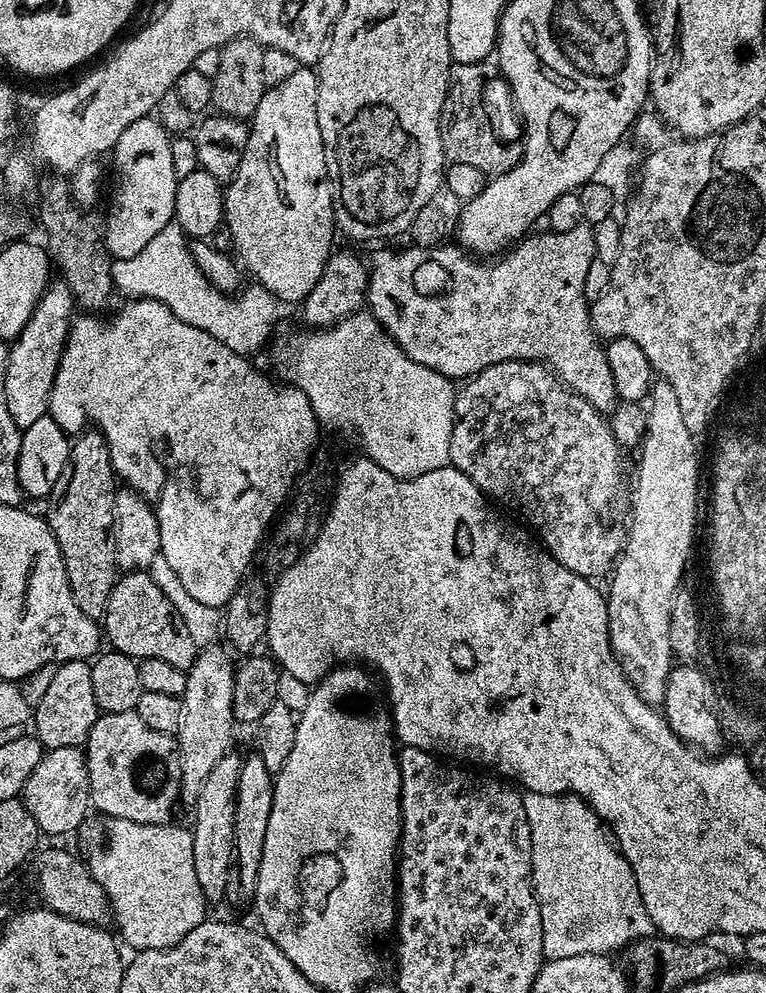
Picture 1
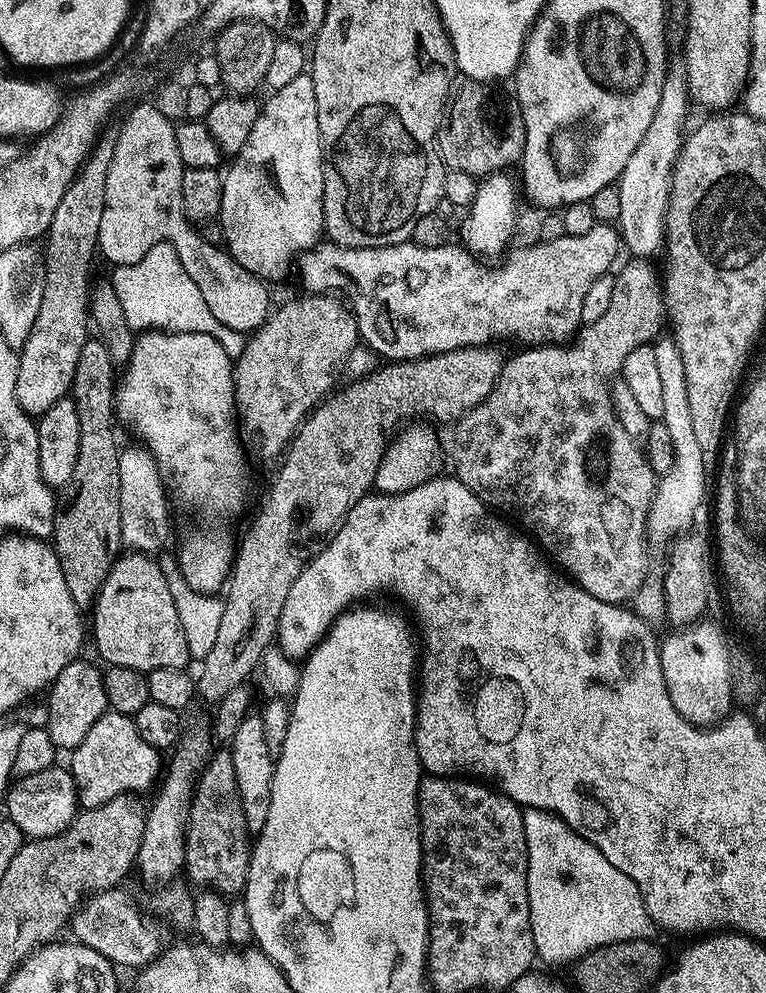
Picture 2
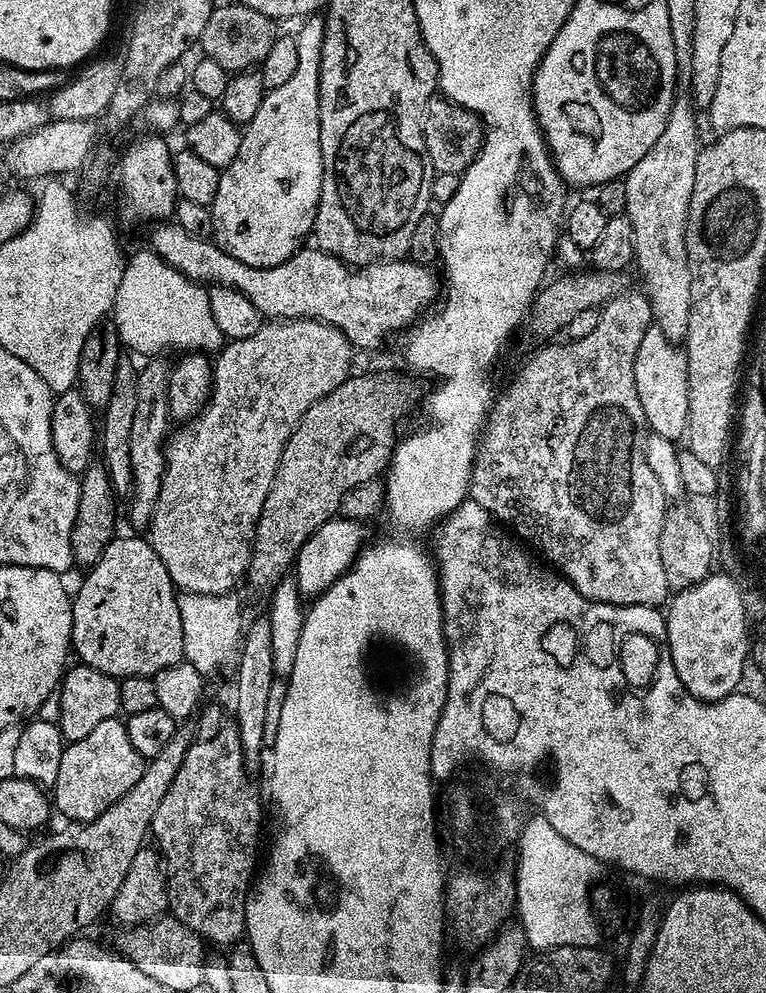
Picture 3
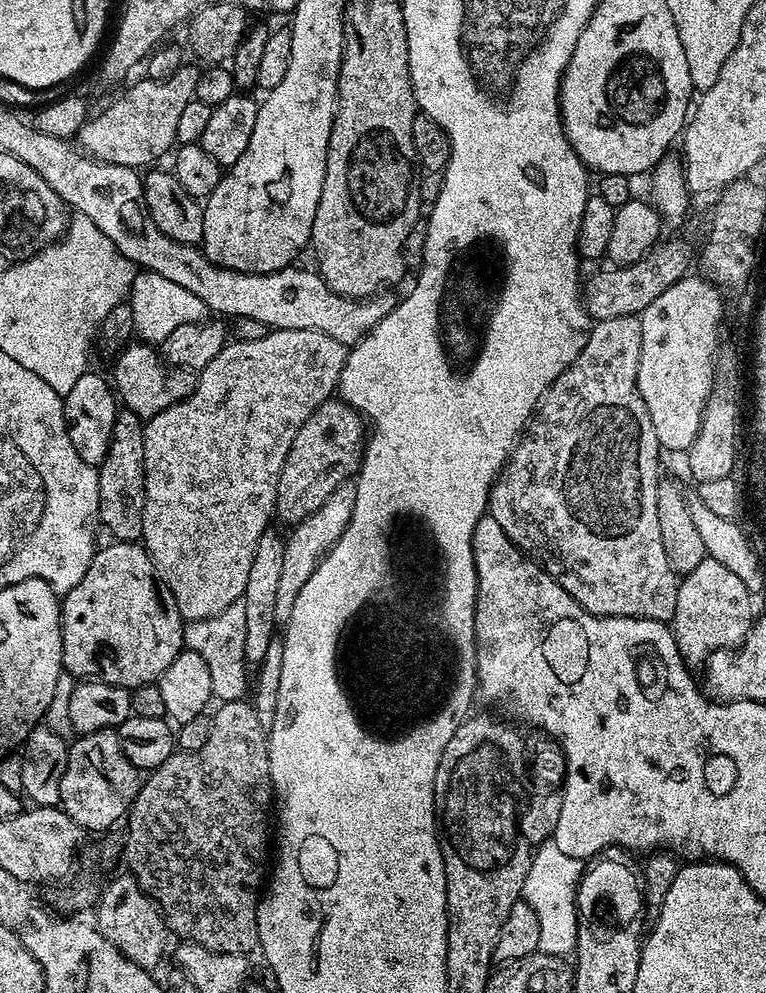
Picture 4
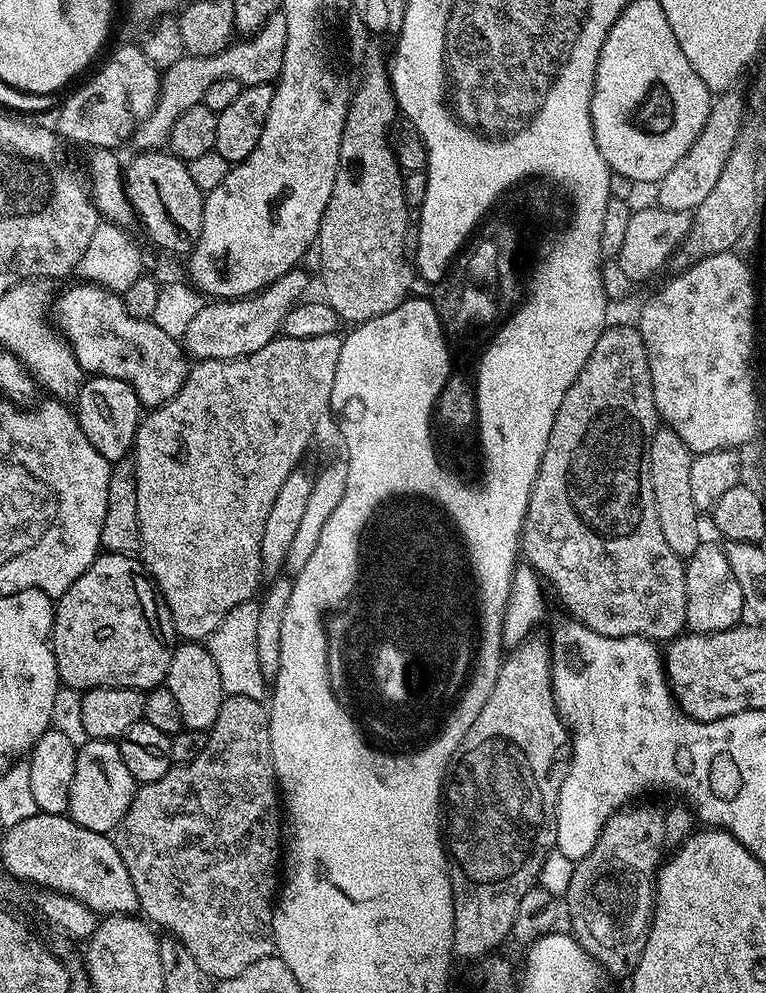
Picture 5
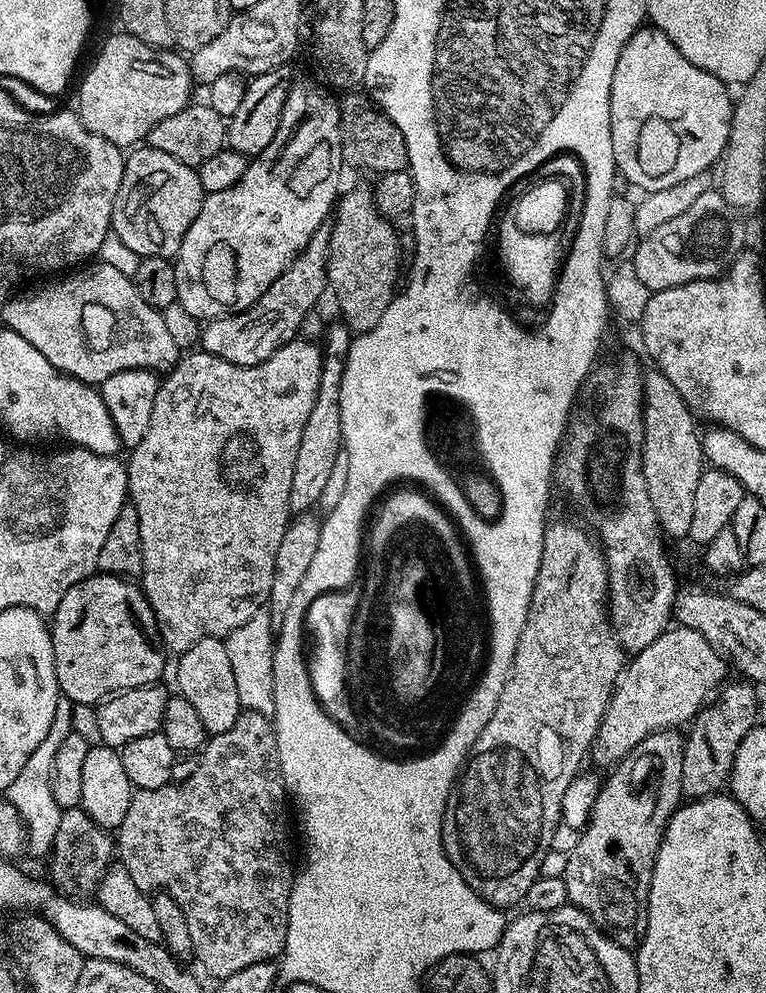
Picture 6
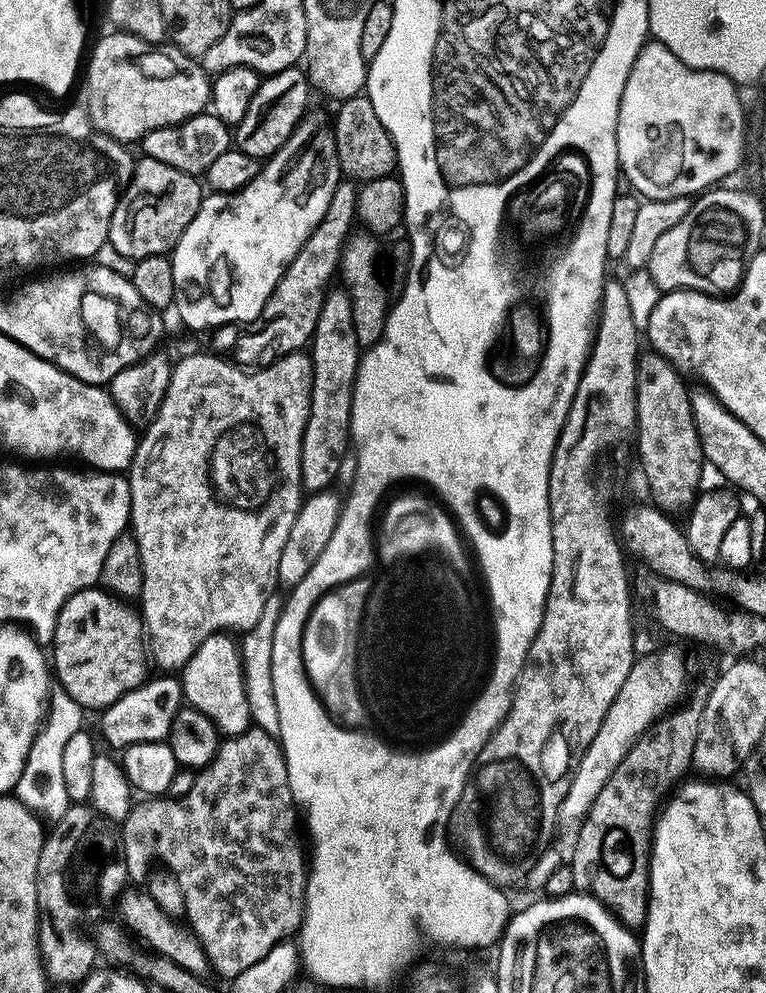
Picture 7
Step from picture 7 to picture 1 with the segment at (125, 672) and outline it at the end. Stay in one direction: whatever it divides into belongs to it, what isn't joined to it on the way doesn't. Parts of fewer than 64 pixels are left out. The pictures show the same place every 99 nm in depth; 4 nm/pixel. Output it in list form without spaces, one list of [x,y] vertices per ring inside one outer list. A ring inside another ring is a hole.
[[[147,571],[125,572],[117,579],[110,602],[106,602],[102,632],[115,651],[137,661],[162,658],[162,662],[170,662],[170,666],[185,670],[196,661],[198,650],[194,638],[190,638],[190,630],[186,630],[186,622],[182,622],[170,598],[158,590]]]

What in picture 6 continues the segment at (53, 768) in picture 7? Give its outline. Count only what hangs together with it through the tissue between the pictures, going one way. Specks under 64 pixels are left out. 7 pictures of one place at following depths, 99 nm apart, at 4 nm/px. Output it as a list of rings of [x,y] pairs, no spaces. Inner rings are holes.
[[[63,698],[58,702],[58,706],[54,710],[54,722],[47,731],[46,738],[26,760],[26,765],[22,766],[21,773],[14,778],[4,793],[5,799],[18,810],[19,816],[27,828],[31,838],[28,844],[29,849],[32,848],[38,852],[44,852],[44,854],[52,850],[58,831],[58,819],[56,820],[58,809],[54,802],[52,788],[53,762],[54,754],[58,750],[58,746],[62,744],[62,738],[66,738],[72,732],[72,705],[72,701]]]

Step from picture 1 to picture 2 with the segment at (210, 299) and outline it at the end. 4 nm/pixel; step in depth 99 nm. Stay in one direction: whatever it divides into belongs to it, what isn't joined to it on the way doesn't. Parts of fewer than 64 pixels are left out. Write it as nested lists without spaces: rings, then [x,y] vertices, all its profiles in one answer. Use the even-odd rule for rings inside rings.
[[[171,244],[151,246],[140,262],[113,267],[111,272],[110,282],[126,314],[126,322],[132,329],[210,334],[220,343],[222,350],[226,350],[228,356],[235,358],[242,354],[246,343],[245,333],[235,332],[210,314],[209,307],[202,300],[201,291],[183,270]]]

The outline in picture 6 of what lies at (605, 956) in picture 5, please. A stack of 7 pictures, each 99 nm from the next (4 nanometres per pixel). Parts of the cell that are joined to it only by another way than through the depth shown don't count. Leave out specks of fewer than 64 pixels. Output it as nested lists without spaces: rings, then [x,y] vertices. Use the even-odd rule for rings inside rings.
[[[671,728],[651,732],[620,759],[611,769],[613,772],[609,774],[608,781],[599,785],[592,814],[579,833],[580,841],[567,853],[563,875],[567,903],[573,908],[581,908],[611,939],[617,940],[623,948],[629,950],[635,949],[644,939],[648,925],[648,895],[656,855],[664,840],[664,831],[668,829],[669,818],[682,804],[682,762],[686,740],[678,733]]]

